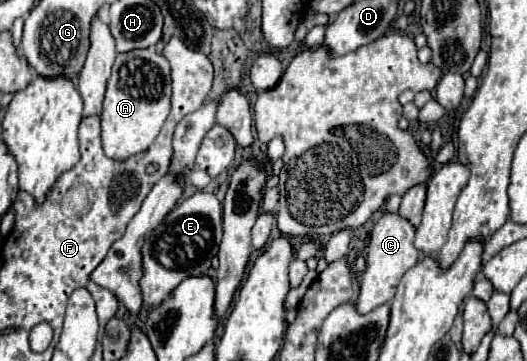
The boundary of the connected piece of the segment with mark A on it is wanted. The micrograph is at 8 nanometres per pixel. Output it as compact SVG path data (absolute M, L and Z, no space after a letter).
M154 49L118 53L102 107L102 149L112 159L136 155L156 139L170 113L170 65Z

